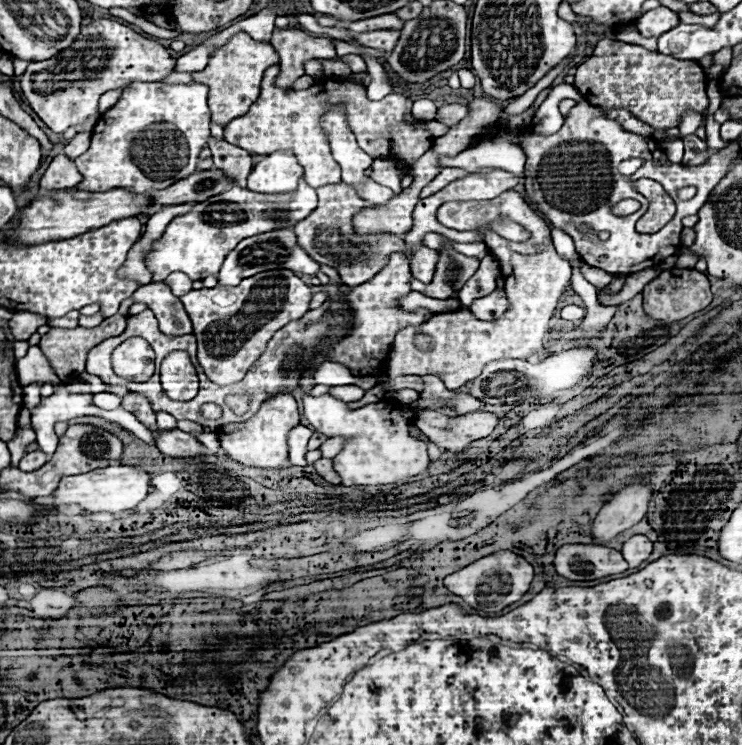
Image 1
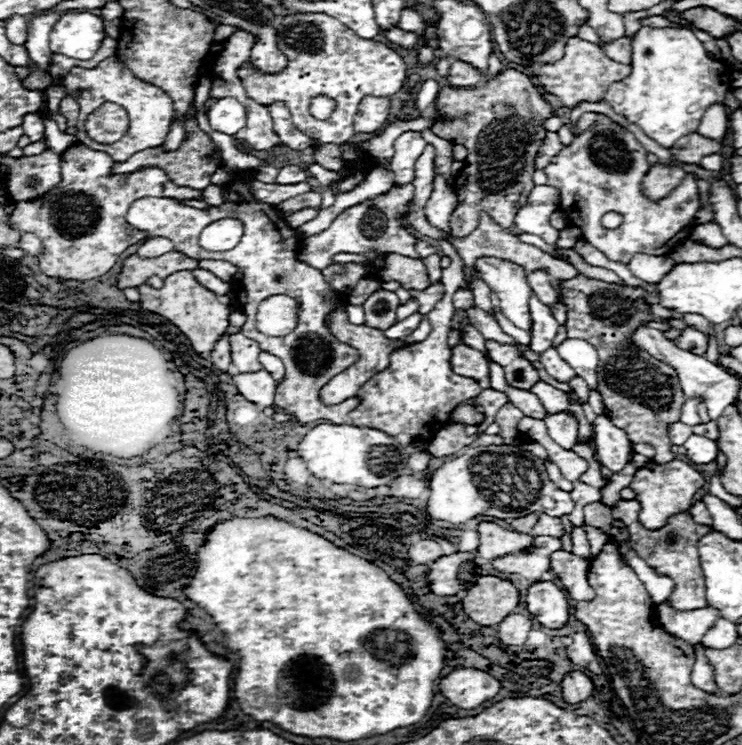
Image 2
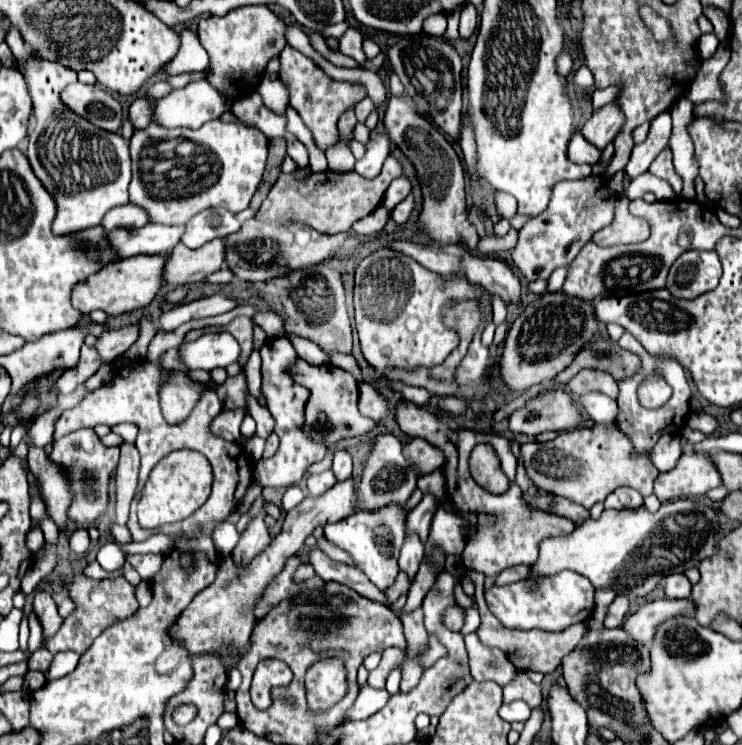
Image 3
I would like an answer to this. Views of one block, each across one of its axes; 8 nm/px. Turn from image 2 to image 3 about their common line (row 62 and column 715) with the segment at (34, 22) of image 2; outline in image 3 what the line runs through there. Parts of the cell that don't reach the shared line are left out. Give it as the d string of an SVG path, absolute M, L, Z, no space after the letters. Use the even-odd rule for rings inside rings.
M702 34L698 40L698 50L700 58L710 58L718 48L718 38L714 34Z

